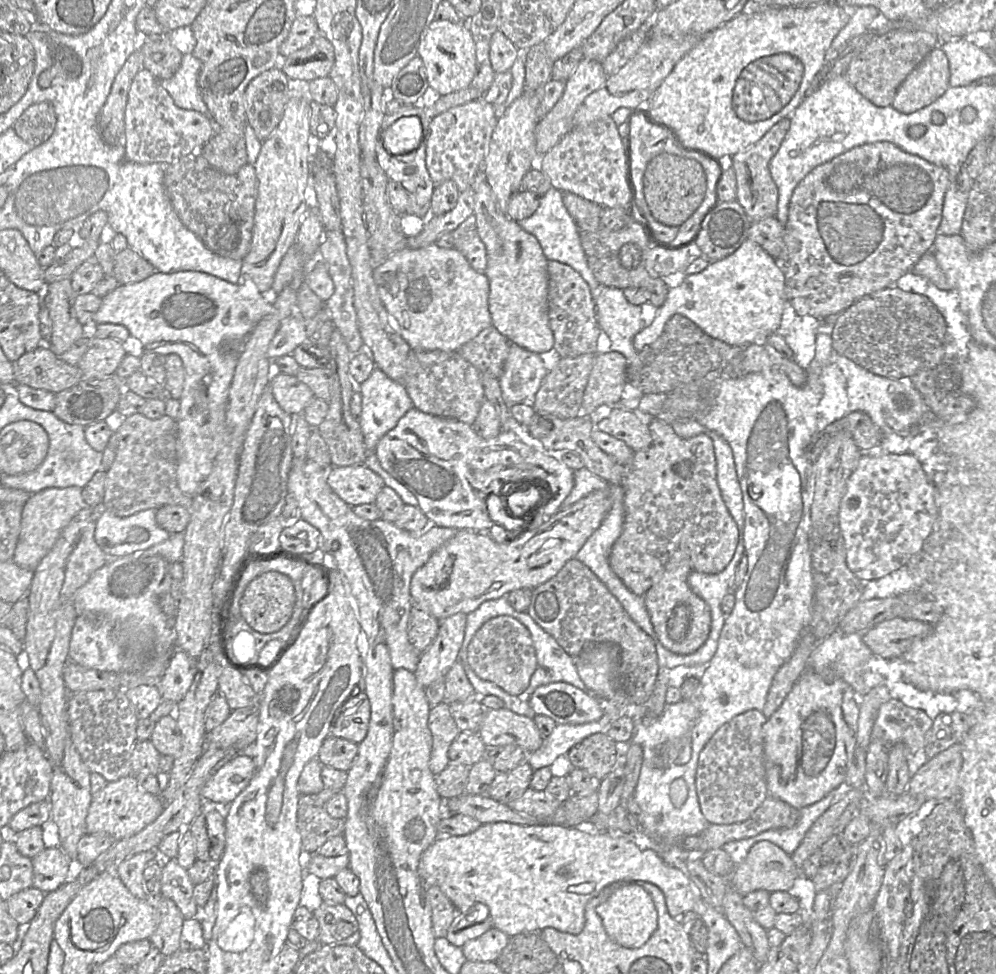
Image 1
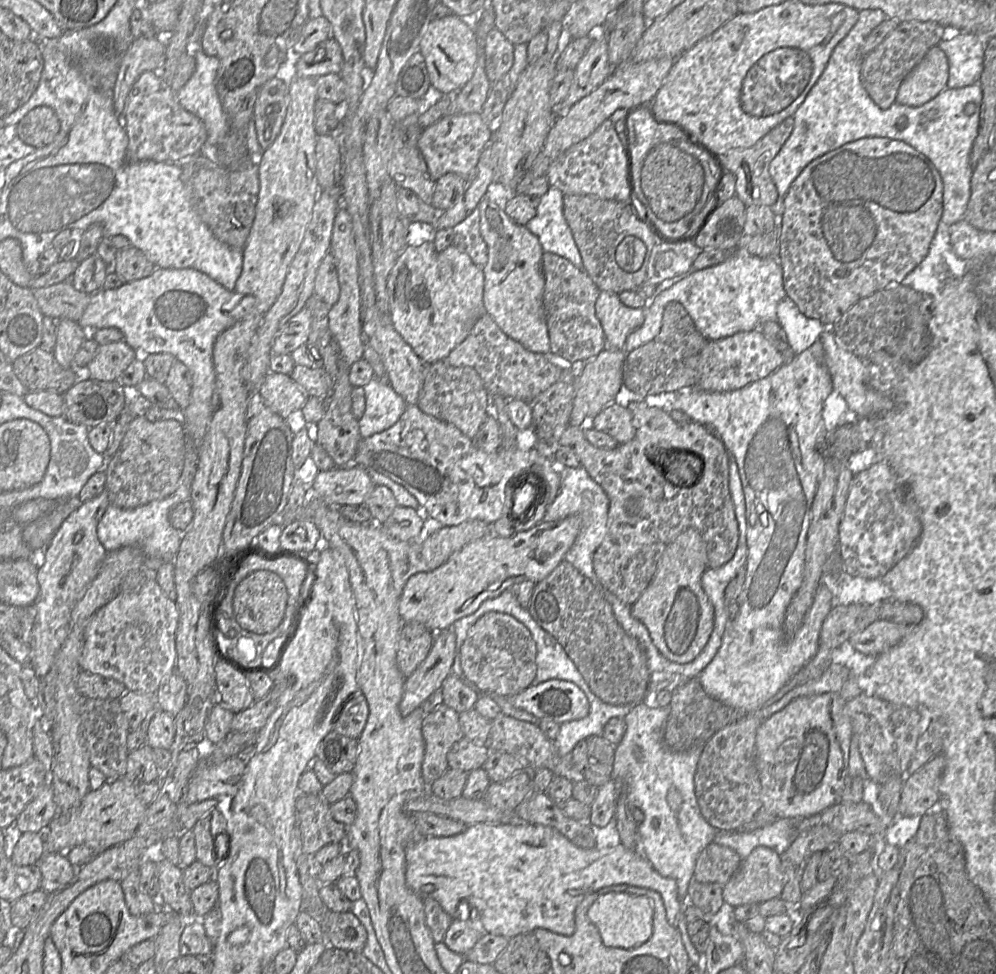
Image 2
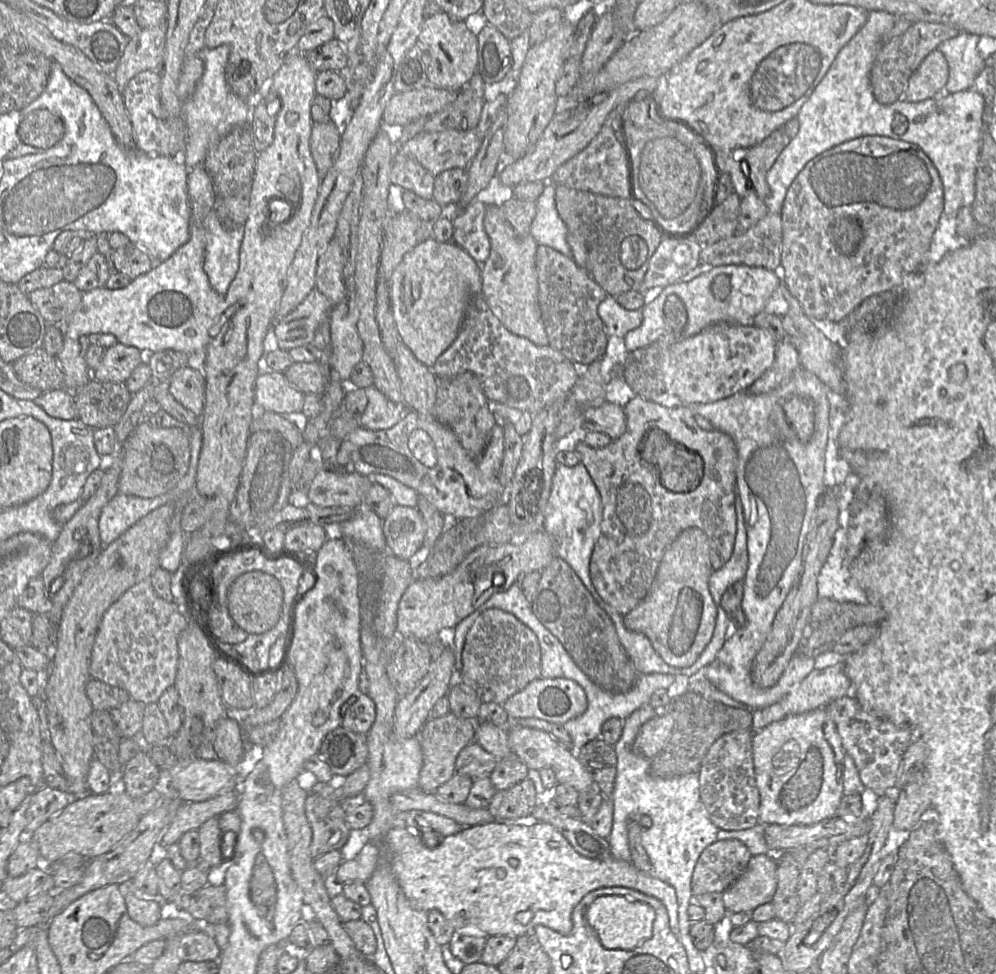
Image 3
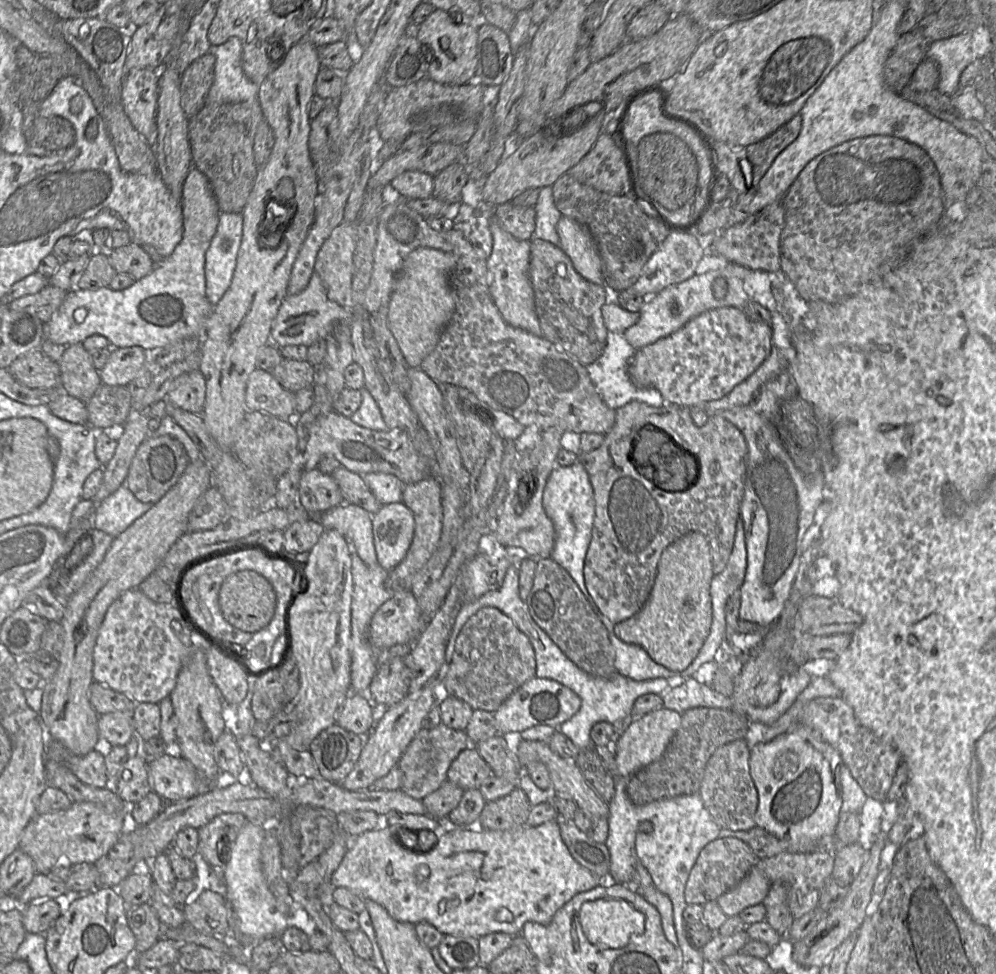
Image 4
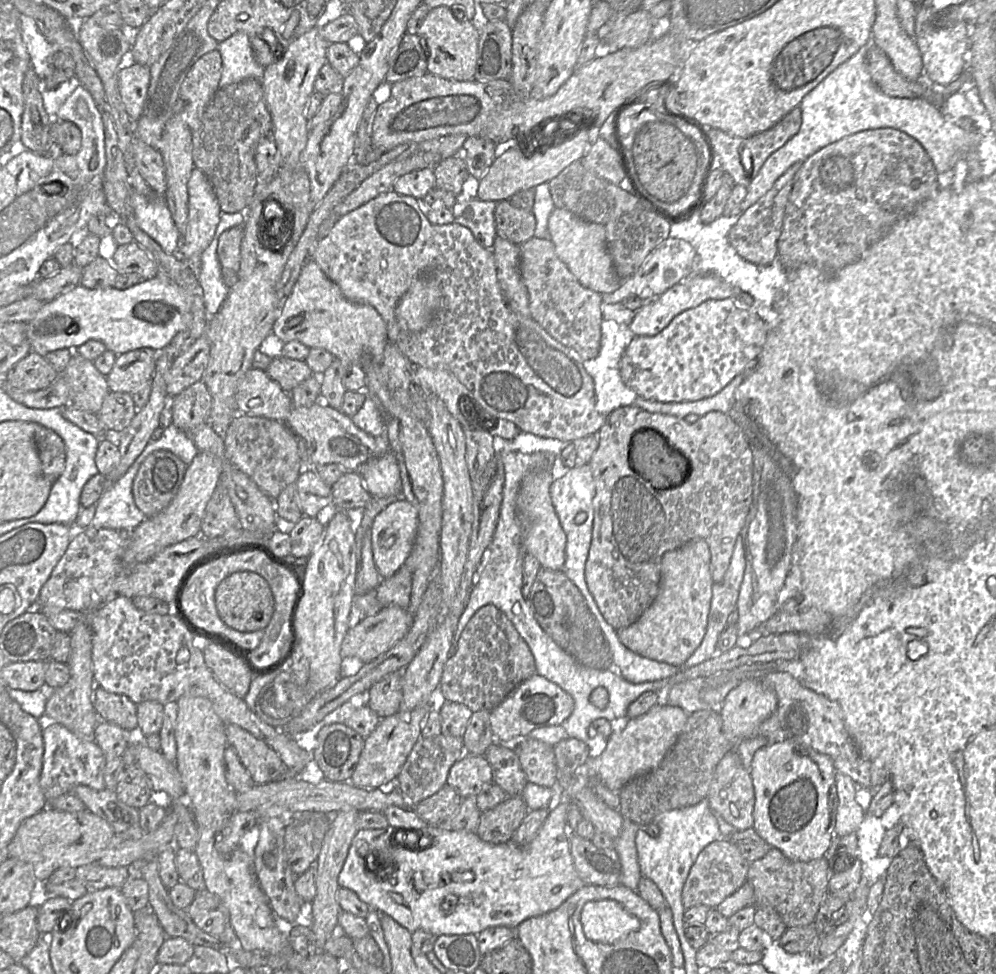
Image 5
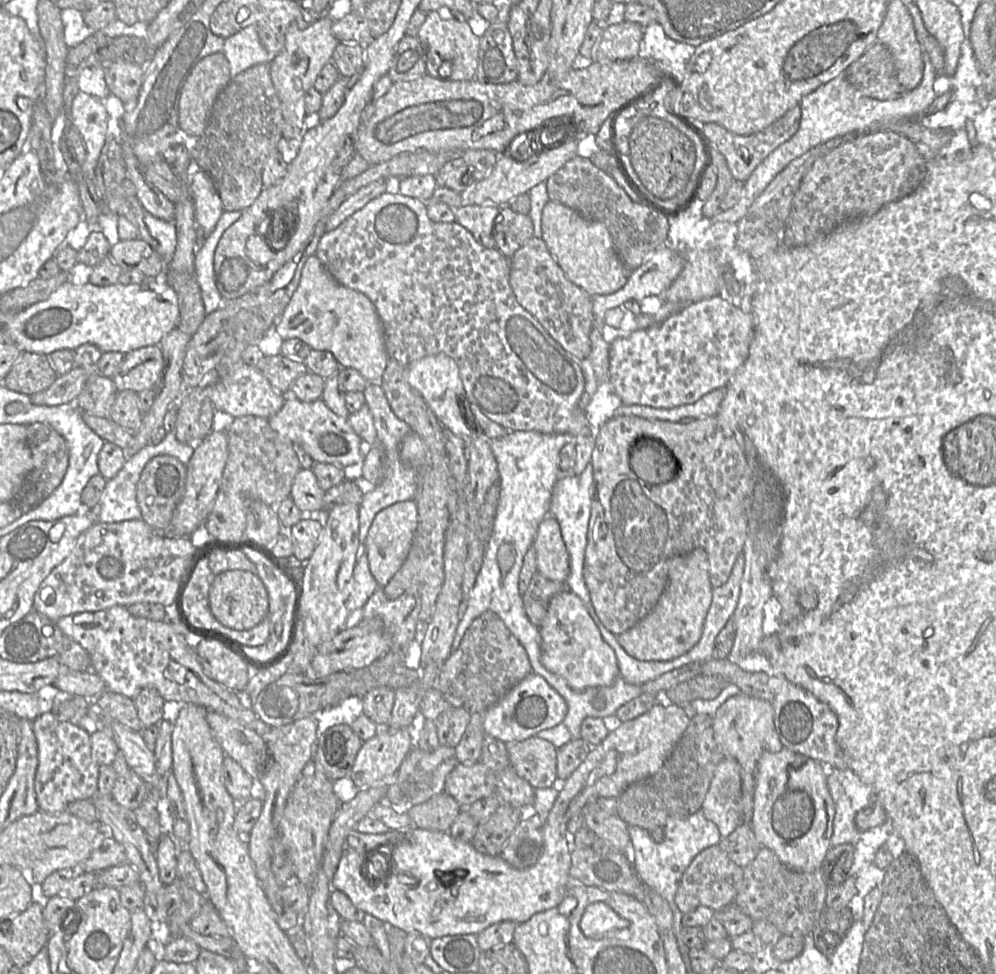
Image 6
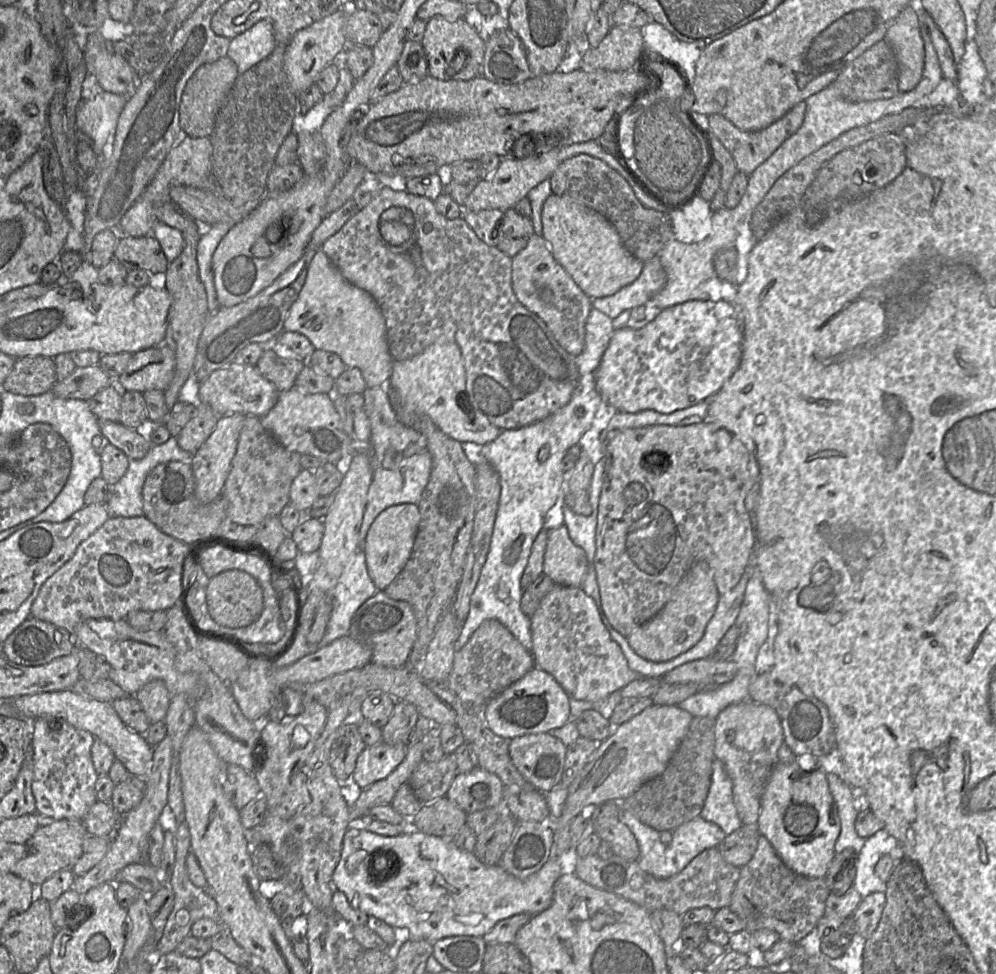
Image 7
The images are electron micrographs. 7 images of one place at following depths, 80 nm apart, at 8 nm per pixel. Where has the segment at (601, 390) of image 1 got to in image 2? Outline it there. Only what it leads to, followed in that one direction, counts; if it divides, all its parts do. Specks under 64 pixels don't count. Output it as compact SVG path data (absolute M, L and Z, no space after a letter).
M603 350L594 358L581 365L575 381L573 407L569 425L581 426L589 423L606 406L614 403L615 396L623 384L623 365L626 358L624 350Z

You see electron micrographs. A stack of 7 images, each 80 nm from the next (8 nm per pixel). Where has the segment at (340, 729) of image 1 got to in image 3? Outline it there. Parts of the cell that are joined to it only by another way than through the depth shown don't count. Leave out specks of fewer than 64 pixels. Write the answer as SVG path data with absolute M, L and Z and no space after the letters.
M362 690L341 707L341 726L350 731L367 734L375 720L375 704Z

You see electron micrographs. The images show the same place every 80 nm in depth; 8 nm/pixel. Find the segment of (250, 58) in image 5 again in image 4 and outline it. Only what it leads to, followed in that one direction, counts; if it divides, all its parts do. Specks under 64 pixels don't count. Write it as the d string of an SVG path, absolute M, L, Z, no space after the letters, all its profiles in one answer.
M239 38L210 47L215 57L214 81L205 105L242 103L257 99L259 85L249 80L242 69L242 44Z

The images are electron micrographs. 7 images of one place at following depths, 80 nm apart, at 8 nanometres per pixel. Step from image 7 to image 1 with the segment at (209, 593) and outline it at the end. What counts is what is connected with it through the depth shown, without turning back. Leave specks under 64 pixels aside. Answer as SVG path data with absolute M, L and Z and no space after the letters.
M271 571L252 580L240 600L240 612L256 632L270 634L279 631L290 620L296 603L292 581L285 574Z

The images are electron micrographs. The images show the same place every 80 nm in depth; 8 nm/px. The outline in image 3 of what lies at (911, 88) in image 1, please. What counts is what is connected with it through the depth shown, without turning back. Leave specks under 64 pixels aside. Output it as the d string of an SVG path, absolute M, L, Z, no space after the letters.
M931 51L911 75L903 98L920 102L944 91L949 76L949 67L943 53Z

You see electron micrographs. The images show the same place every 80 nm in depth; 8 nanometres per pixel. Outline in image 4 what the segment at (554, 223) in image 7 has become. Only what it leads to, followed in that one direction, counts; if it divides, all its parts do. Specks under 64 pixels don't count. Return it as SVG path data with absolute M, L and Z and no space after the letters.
M561 216L557 223L557 233L559 247L570 258L575 270L586 280L605 285L602 261L588 229Z

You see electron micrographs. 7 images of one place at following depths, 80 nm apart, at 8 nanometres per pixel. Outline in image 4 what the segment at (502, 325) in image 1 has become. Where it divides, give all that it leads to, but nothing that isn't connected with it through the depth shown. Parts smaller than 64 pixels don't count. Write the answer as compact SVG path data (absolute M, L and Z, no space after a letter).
M494 218L490 222L492 251L487 258L487 281L491 297L503 320L515 328L543 336L535 310L534 292L529 278L530 240L517 240Z

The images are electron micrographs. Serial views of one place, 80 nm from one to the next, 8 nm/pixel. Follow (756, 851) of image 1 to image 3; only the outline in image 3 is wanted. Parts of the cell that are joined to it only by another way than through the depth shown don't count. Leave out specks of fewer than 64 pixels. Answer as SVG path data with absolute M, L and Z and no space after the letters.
M767 854L752 856L741 876L722 893L725 908L732 913L746 912L771 902L777 888L777 867L778 862Z

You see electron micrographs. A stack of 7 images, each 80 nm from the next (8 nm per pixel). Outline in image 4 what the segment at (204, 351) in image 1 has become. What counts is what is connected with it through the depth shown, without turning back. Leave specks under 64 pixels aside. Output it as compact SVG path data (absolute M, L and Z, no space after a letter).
M191 167L185 178L181 206L183 236L168 257L156 264L151 273L136 280L127 289L113 290L108 286L97 290L73 289L68 291L57 311L47 322L44 322L44 339L67 346L82 343L87 337L98 334L109 340L111 348L139 346L145 350L153 350L162 349L184 338L200 336L214 307L206 296L204 265L206 250L217 229L220 210L209 180L195 167Z

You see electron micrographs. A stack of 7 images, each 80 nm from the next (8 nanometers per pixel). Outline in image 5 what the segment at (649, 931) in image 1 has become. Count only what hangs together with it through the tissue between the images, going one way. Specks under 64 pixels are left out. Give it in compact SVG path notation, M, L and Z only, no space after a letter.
M595 900L584 904L580 923L587 939L613 944L640 927L639 919L613 900Z

